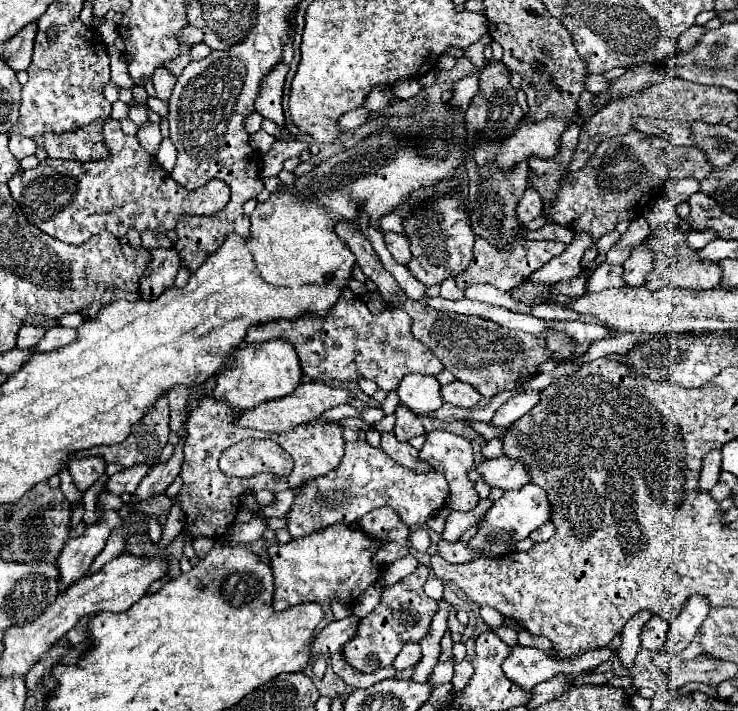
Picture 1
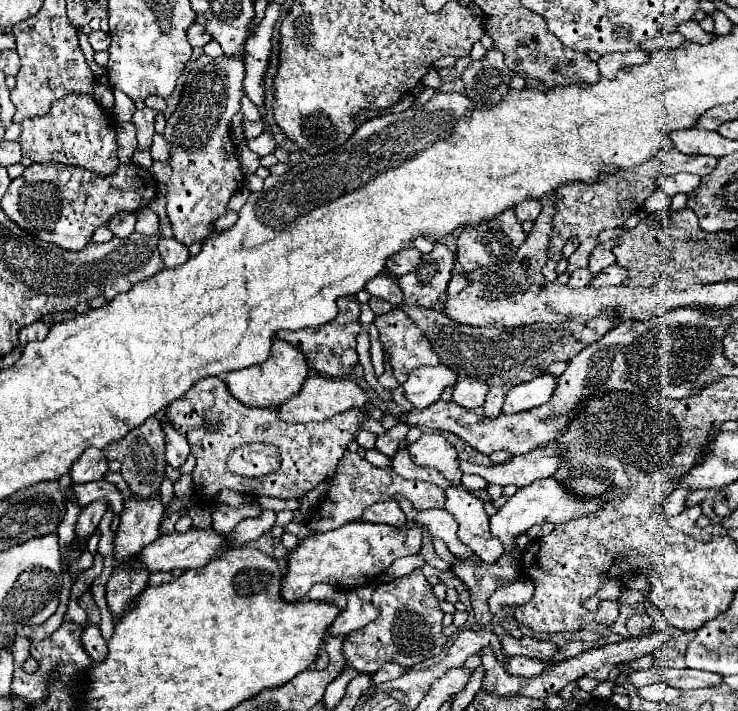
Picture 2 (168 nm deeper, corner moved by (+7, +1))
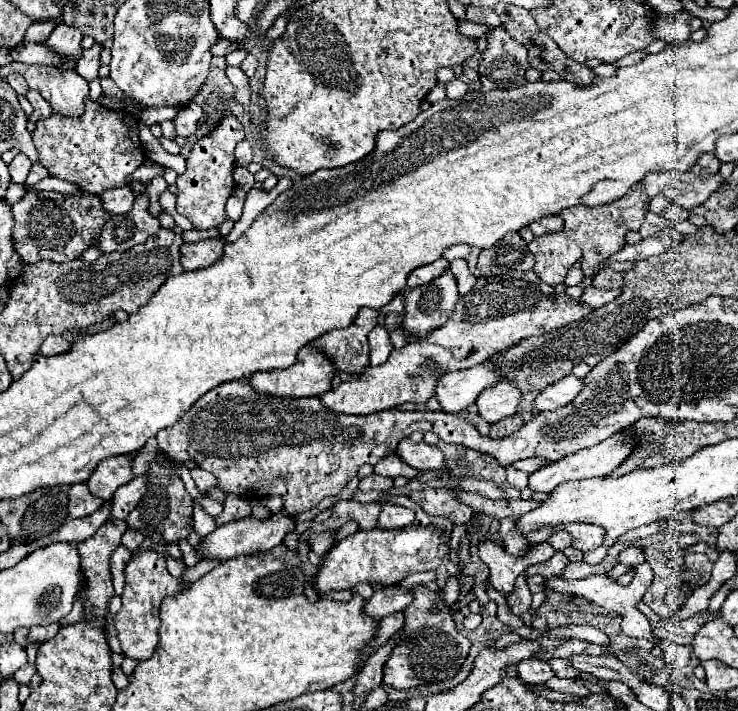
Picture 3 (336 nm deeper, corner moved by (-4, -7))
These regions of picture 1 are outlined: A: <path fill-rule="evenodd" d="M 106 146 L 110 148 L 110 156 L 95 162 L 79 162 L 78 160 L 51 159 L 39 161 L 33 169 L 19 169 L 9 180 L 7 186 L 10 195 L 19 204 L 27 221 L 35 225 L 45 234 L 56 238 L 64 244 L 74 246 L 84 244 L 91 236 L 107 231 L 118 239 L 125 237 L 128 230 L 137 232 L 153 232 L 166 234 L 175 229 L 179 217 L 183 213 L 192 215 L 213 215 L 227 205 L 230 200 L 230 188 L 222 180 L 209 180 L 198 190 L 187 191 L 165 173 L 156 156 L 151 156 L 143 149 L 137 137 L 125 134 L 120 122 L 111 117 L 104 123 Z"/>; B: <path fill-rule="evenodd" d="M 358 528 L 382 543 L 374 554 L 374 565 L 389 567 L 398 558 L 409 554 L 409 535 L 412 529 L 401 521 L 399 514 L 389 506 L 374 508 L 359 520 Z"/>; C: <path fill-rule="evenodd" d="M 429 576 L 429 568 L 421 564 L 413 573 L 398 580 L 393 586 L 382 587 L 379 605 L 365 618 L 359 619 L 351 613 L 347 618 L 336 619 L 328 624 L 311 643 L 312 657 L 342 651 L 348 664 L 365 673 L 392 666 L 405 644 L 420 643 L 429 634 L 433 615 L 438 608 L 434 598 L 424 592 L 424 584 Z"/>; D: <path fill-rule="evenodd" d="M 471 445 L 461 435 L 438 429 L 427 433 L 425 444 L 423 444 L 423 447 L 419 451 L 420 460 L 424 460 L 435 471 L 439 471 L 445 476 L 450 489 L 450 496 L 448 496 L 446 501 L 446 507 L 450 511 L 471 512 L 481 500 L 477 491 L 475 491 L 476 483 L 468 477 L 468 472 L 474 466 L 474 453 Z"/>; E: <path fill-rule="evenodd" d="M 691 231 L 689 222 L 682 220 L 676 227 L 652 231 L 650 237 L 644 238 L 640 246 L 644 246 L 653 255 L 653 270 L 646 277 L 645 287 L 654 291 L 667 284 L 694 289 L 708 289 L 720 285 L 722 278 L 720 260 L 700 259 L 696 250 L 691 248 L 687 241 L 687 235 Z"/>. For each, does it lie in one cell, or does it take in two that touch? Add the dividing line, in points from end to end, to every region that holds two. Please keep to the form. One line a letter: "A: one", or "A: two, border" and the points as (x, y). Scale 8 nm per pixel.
A: one
B: one
C: two, border (360, 619), (355, 634), (342, 647), (342, 650)
D: one
E: one

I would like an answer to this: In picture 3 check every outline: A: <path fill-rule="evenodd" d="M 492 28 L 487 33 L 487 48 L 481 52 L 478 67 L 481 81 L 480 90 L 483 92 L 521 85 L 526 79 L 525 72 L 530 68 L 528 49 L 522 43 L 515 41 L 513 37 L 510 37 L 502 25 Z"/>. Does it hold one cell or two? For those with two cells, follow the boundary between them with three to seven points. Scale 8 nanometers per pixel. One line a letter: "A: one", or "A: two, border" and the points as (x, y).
A: one

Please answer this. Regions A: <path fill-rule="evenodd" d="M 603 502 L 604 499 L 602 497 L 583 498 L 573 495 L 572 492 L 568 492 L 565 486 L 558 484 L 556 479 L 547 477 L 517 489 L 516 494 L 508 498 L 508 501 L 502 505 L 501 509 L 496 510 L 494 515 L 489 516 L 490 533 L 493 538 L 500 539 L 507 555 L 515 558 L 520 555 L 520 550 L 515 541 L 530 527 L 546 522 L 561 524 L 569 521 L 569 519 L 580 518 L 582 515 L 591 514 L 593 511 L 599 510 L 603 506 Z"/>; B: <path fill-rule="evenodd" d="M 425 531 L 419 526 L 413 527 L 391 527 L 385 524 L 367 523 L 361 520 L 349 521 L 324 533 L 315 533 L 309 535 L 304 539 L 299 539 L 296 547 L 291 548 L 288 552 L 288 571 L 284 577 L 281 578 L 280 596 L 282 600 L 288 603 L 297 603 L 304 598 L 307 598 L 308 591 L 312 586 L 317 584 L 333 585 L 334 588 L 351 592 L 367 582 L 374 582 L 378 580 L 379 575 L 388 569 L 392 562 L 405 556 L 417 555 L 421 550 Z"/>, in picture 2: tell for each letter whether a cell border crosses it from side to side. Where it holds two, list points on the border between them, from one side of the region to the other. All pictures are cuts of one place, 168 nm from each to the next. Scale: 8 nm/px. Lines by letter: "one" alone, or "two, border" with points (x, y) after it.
A: one
B: one

